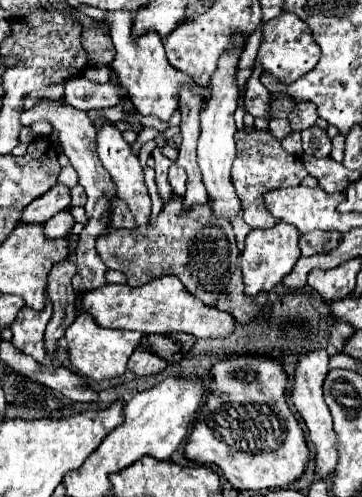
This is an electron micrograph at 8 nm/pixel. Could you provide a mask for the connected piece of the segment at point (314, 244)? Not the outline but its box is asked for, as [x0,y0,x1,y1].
[300,230,342,256]

